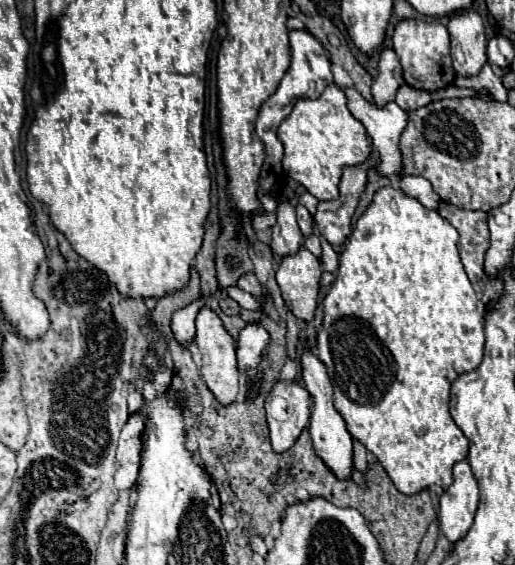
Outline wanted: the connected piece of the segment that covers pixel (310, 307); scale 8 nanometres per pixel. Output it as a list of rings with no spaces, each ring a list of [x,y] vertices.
[[[301,246],[299,252],[283,256],[275,278],[289,310],[305,322],[313,320],[321,278],[319,260],[305,246]]]

